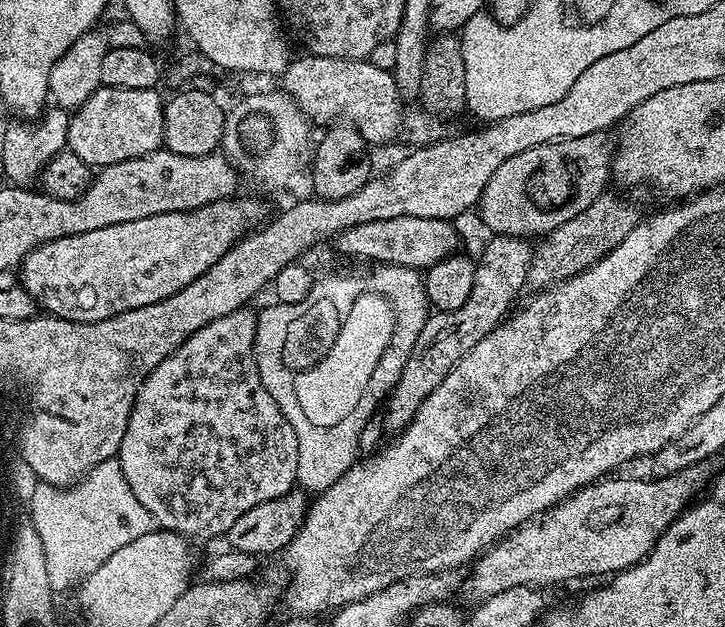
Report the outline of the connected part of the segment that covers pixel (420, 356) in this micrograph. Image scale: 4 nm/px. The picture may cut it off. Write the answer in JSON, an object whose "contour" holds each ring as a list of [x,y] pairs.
{"contour":[[[493,235],[490,240],[476,260],[470,298],[466,298],[466,303],[458,306],[458,310],[433,311],[422,326],[422,334],[418,334],[418,342],[414,342],[414,350],[410,350],[410,358],[406,358],[406,366],[402,366],[398,382],[383,405],[384,428],[391,434],[398,434],[411,422],[418,406],[422,406],[422,402],[442,386],[446,374],[450,374],[450,370],[509,315],[520,290],[525,289],[533,245],[519,236]]]}

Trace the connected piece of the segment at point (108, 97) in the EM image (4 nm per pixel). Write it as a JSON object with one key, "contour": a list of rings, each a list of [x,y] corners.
{"contour":[[[121,88],[96,89],[81,108],[71,113],[68,121],[67,151],[78,154],[84,164],[99,170],[107,164],[142,158],[151,152],[161,151],[164,143],[164,106],[156,88],[122,90]]]}

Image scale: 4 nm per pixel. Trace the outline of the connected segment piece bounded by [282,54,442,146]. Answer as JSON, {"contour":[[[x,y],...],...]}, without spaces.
{"contour":[[[304,54],[301,60],[293,59],[283,71],[282,91],[313,125],[350,124],[372,146],[388,144],[399,136],[408,146],[423,146],[441,139],[441,121],[423,110],[408,112],[404,116],[406,104],[400,99],[391,71],[372,63],[371,59],[343,60]]]}

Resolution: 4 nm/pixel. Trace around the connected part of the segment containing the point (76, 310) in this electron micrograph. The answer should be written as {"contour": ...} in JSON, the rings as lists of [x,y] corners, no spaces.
{"contour":[[[236,199],[219,200],[189,212],[154,214],[154,218],[102,226],[90,234],[39,244],[19,265],[19,279],[47,315],[83,324],[162,302],[206,274],[226,250],[265,219],[258,201]]]}

